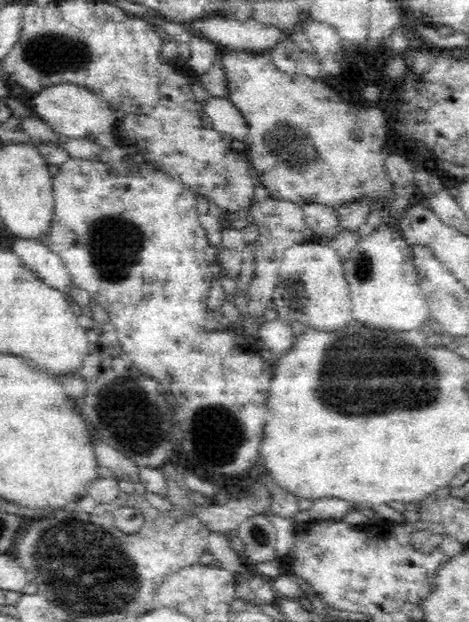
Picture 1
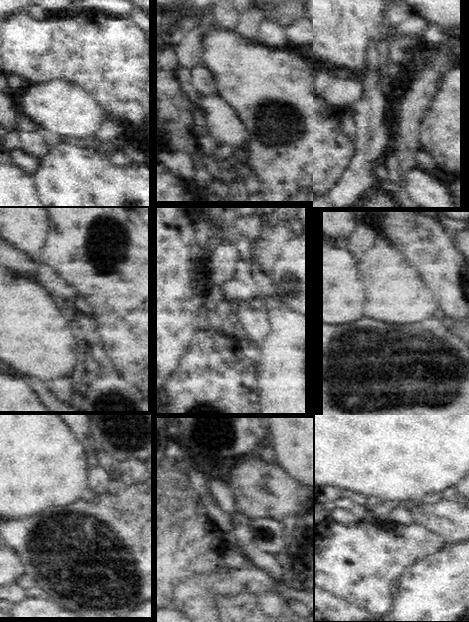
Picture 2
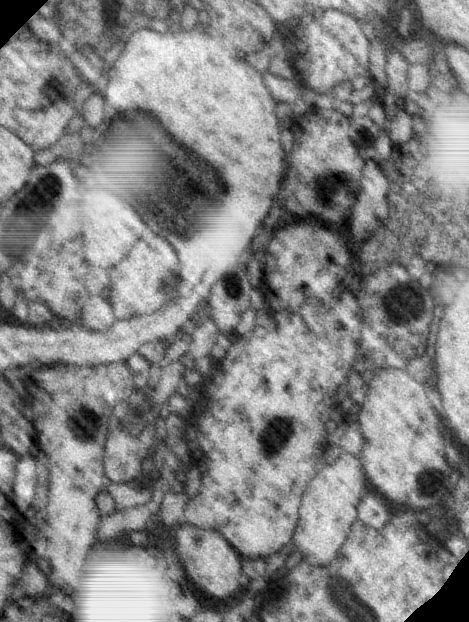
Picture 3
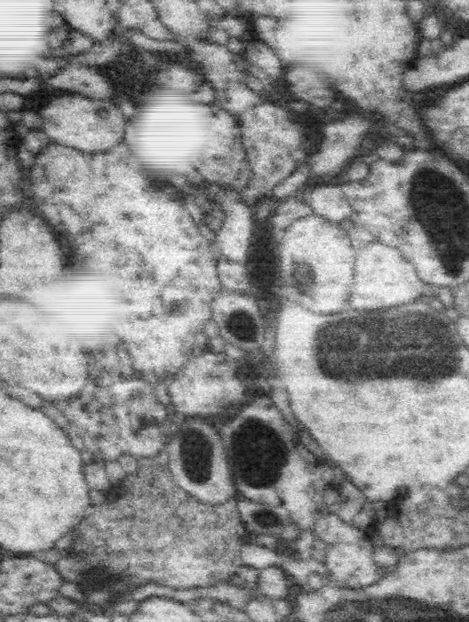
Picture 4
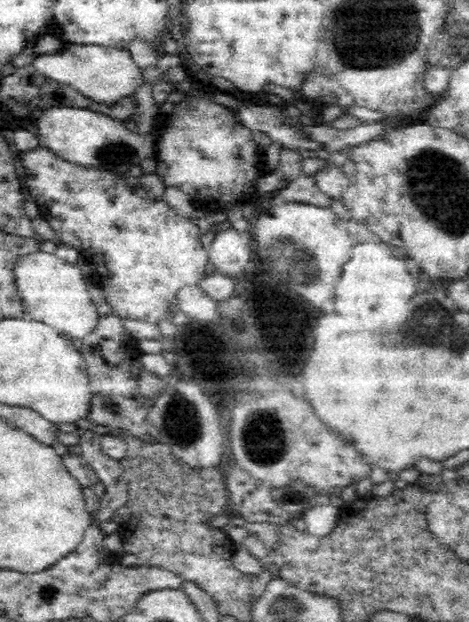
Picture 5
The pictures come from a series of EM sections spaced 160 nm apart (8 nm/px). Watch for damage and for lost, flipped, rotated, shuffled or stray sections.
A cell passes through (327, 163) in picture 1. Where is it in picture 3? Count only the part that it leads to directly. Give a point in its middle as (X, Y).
(70, 403)

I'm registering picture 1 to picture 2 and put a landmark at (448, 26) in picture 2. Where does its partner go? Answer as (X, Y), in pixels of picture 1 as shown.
(458, 27)

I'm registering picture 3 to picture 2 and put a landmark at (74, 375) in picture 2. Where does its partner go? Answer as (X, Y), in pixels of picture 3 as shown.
(390, 369)

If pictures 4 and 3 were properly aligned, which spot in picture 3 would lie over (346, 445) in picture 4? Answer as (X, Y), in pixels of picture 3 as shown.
(249, 137)

